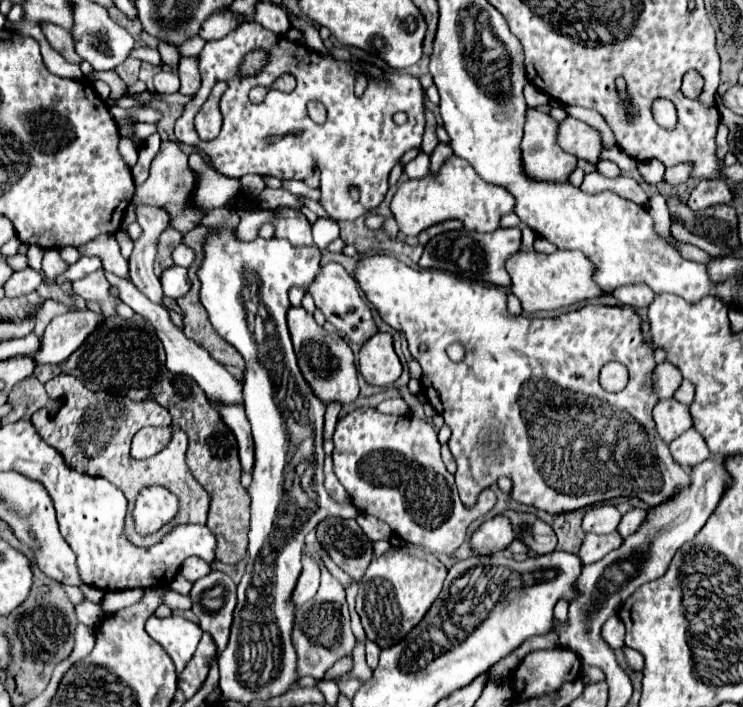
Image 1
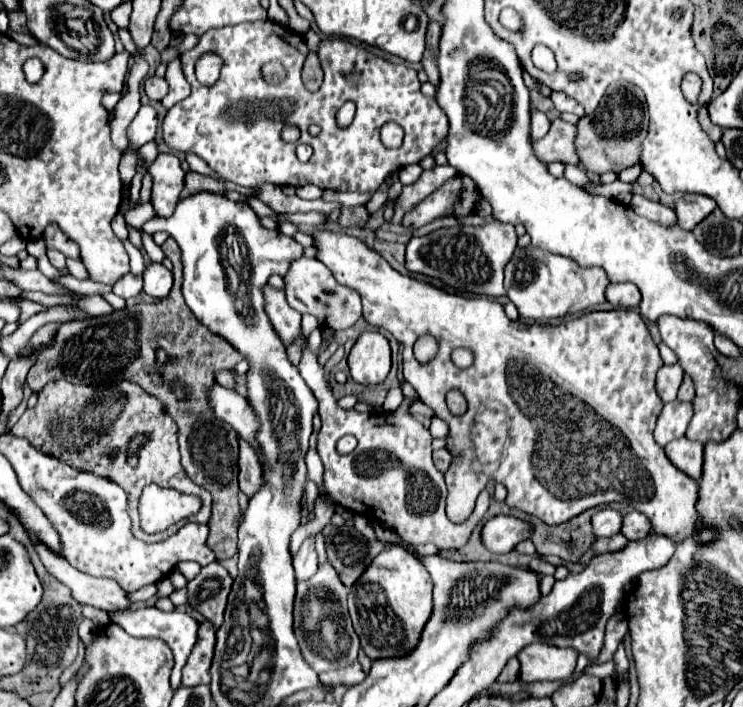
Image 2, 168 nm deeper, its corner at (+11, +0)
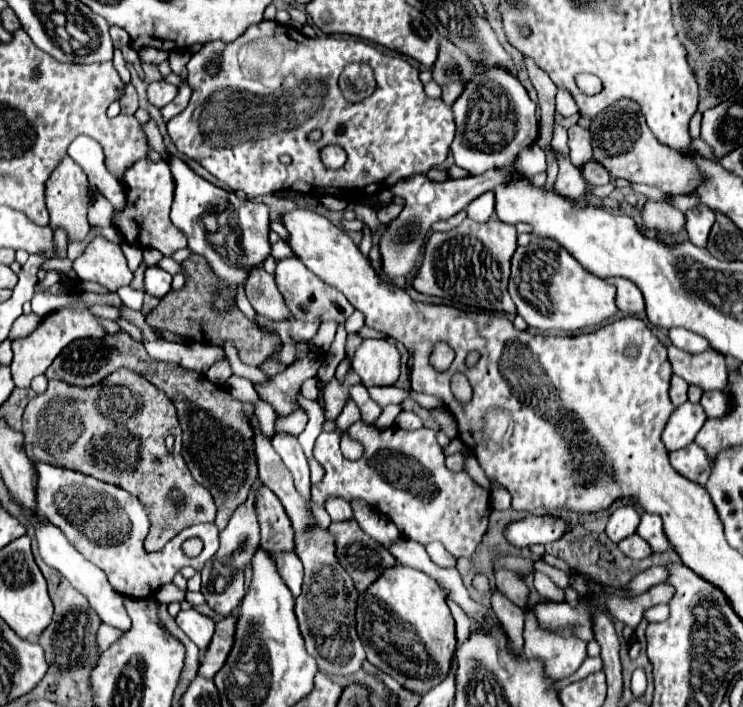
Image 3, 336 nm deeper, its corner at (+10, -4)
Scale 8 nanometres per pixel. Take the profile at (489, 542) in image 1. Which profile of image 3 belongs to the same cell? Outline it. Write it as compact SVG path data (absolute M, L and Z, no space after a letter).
M526 516L524 520L518 520L518 522L512 522L506 526L504 530L504 538L516 546L516 548L530 548L534 544L550 544L554 540L558 540L562 534L564 534L564 522L560 518L554 518L554 516Z

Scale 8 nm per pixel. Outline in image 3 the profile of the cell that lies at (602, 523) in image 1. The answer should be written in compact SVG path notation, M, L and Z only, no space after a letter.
M622 506L608 518L606 536L612 542L620 542L622 538L634 534L638 522L640 522L640 514L632 506Z

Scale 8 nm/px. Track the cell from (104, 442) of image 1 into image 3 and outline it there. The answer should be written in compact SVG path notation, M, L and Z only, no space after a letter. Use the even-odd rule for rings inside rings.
M118 370L88 388L50 380L48 390L28 402L22 418L22 434L26 454L32 462L70 468L138 496L150 516L150 532L144 540L148 552L164 548L180 530L200 522L214 522L216 518L216 506L210 492L190 476L184 458L180 456L182 430L172 400L140 374ZM166 436L174 436L176 440L172 454L166 452ZM172 490L182 494L180 504L170 500ZM198 506L202 512L196 512ZM166 508L174 508L174 514L156 514Z

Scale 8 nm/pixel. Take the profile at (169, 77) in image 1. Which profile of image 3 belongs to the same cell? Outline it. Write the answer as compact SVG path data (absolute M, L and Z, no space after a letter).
M164 80L152 82L148 86L148 102L154 104L156 108L162 108L168 102L172 102L176 98L176 94L178 94L178 88L172 86L172 84L168 84L168 82L164 82Z

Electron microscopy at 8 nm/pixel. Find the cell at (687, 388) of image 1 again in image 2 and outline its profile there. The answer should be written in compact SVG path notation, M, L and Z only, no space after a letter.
M685 374L683 384L681 384L681 388L679 388L679 396L677 396L677 400L693 400L693 396L695 396L693 380L689 378L689 374Z

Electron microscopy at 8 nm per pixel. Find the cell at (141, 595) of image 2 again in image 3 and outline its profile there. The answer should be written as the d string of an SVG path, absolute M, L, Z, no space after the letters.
M166 584L166 586L162 586L154 596L156 596L156 600L158 600L158 602L164 602L164 604L184 600L184 592L182 592L182 590L178 590L174 584Z

